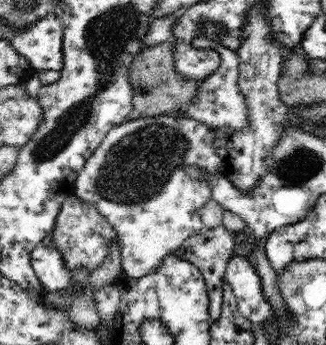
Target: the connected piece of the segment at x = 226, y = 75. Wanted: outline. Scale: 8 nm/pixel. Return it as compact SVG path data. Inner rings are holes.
M216 44L213 50L221 55L221 64L218 65L217 72L212 72L211 76L206 77L198 90L195 92L194 99L183 108L184 116L187 119L197 120L199 123L206 124L211 129L219 127L231 127L233 131L242 131L247 120L246 100L240 93L237 79L237 66L239 57L232 49L227 49L223 45Z

